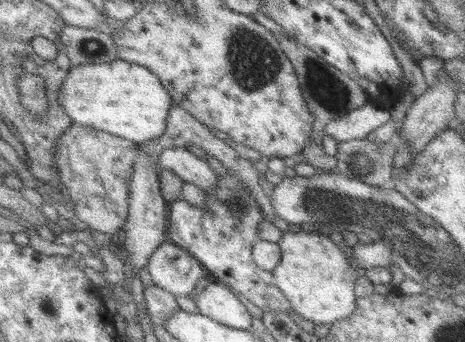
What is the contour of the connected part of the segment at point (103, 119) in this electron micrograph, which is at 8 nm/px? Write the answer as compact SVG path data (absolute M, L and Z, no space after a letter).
M118 58L108 63L71 67L57 91L57 100L72 124L105 131L137 145L162 135L172 104L153 73Z

